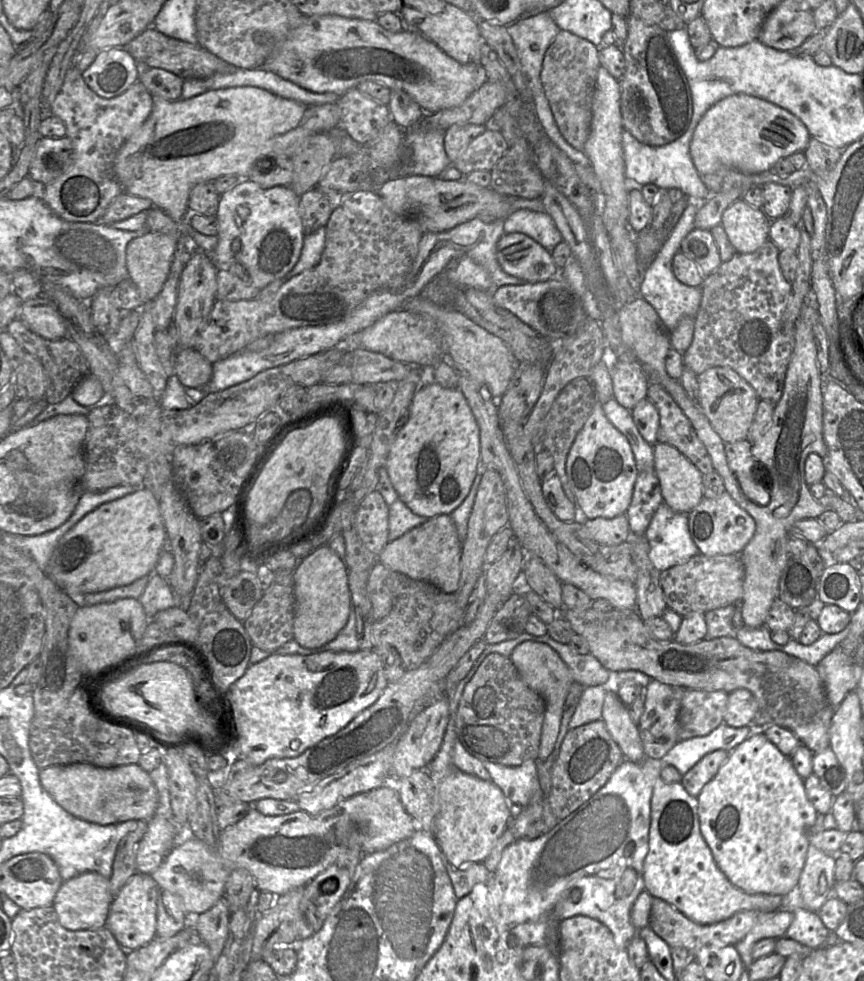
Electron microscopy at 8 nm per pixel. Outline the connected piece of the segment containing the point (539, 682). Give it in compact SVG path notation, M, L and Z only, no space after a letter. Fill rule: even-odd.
M524 641L513 649L509 658L517 669L522 680L532 690L539 693L545 701L545 714L537 759L545 760L550 756L554 749L559 734L566 697L574 679L568 666L564 663L558 653L549 645L544 643Z

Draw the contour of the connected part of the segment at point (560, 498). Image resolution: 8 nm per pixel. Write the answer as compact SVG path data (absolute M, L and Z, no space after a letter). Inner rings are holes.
M554 473L541 483L543 496L552 512L563 522L578 521L582 523L586 518L577 505L565 495L560 478Z

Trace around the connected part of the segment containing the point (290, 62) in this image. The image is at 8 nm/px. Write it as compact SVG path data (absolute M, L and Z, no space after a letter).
M336 15L305 17L261 68L311 92L332 92L339 96L356 88L361 82L379 82L390 90L402 90L409 94L426 114L461 105L486 81L485 70L481 64L463 64L456 61L414 29L405 28L393 33L381 27L376 20Z

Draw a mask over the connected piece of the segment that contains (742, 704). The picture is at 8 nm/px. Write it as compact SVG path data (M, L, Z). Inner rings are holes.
M744 688L728 694L724 723L734 728L750 726L757 712L757 702L752 693Z

